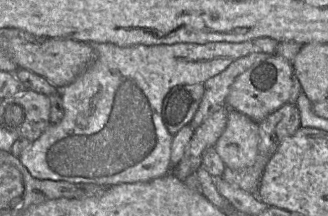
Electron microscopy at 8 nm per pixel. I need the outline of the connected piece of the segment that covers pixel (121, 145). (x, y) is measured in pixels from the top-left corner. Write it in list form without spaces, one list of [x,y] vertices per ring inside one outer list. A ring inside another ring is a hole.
[[[261,37],[240,43],[177,43],[128,47],[111,43],[91,45],[95,50],[95,60],[72,83],[59,89],[64,107],[62,120],[56,124],[50,123],[43,134],[18,157],[36,179],[114,186],[148,182],[171,173],[173,135],[166,128],[161,114],[167,93],[178,85],[204,84],[235,60],[251,53],[275,54],[278,42],[269,37]]]

